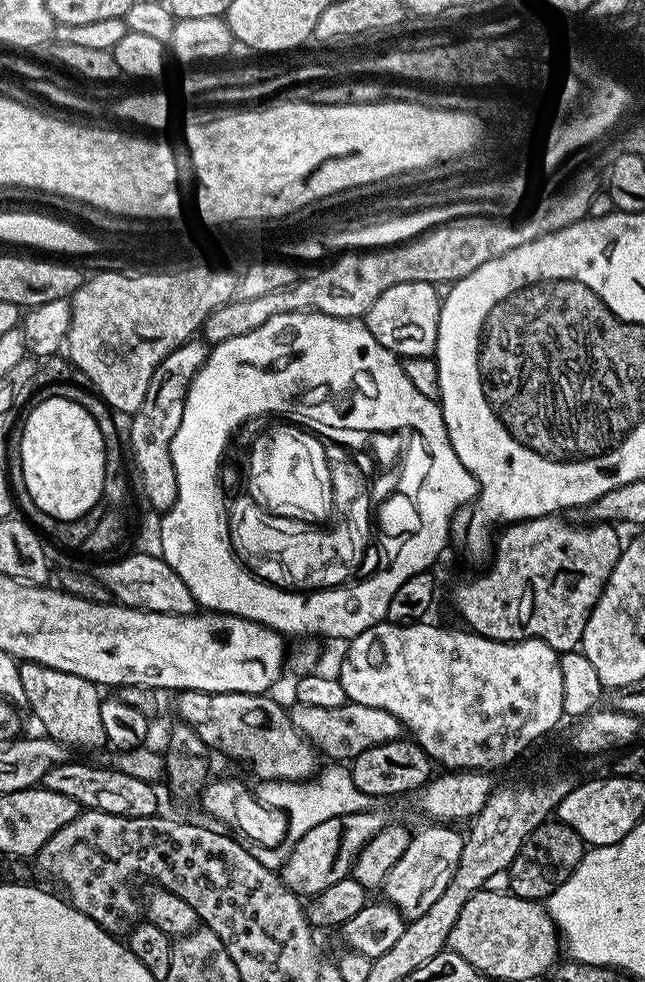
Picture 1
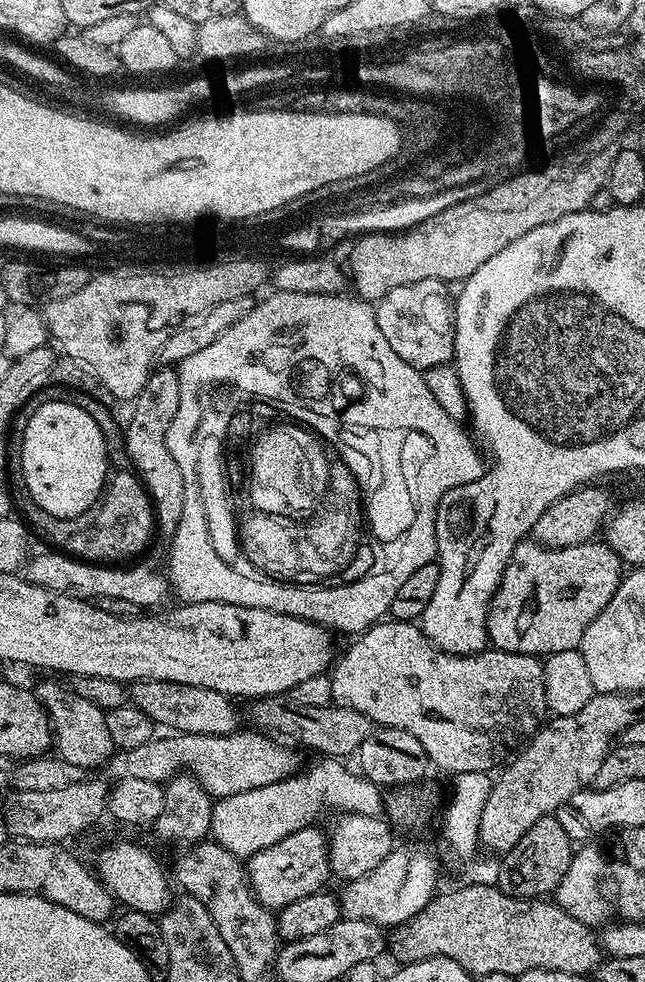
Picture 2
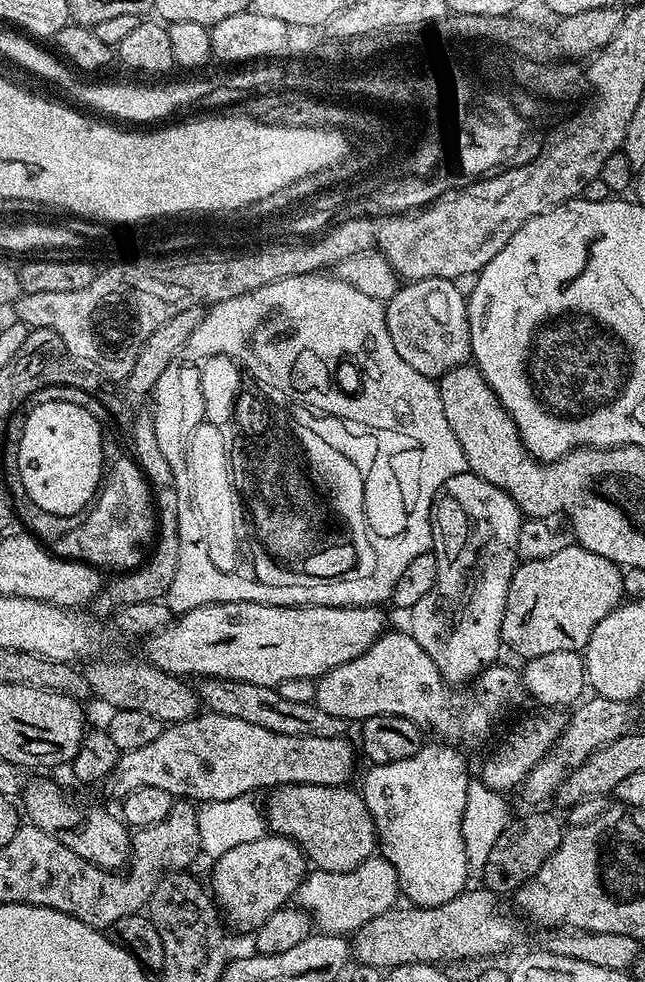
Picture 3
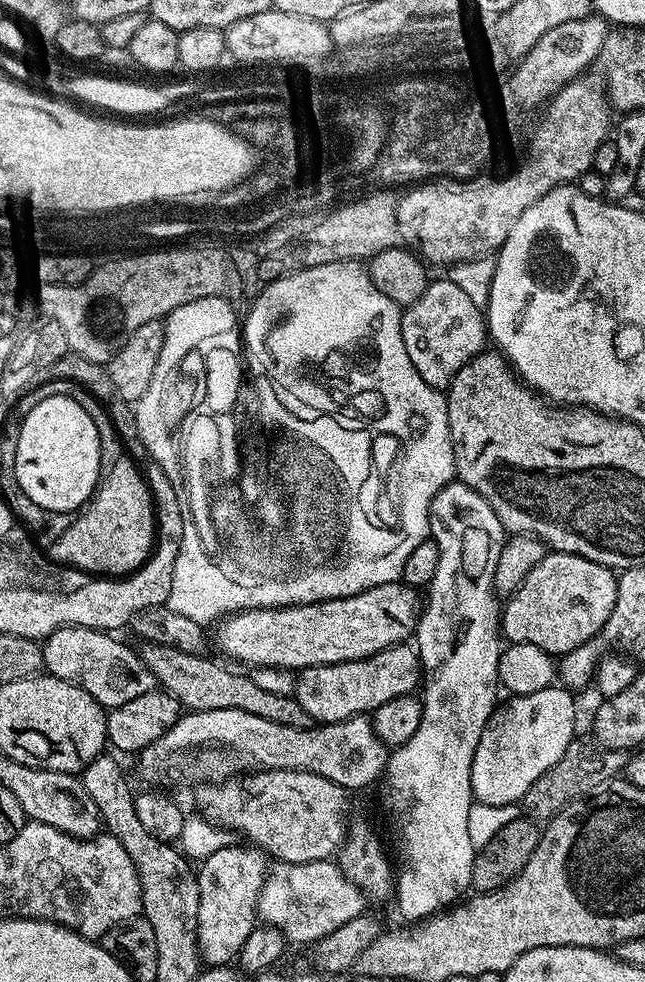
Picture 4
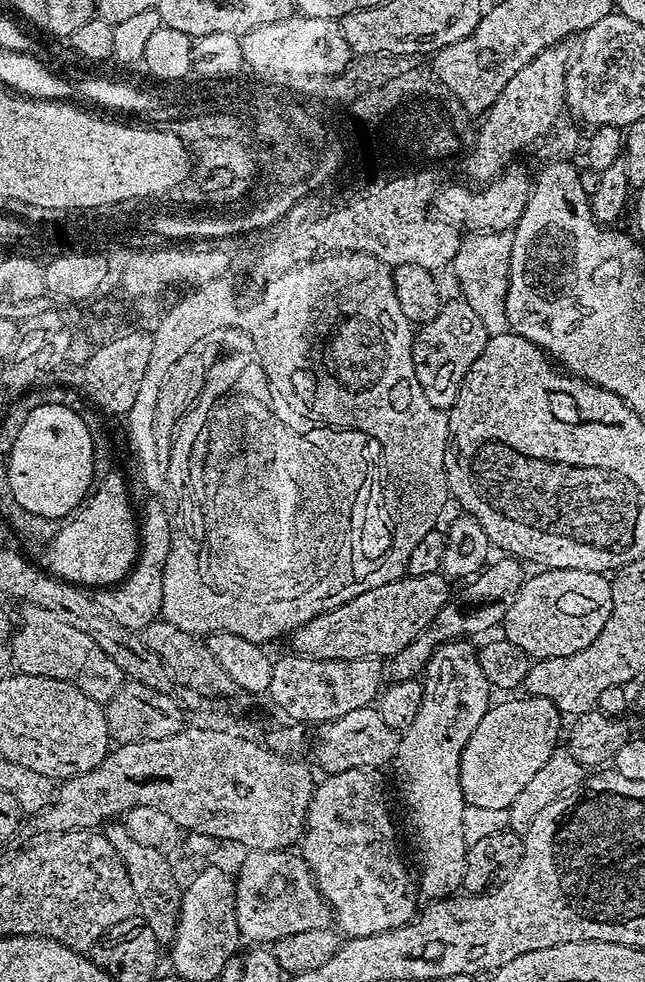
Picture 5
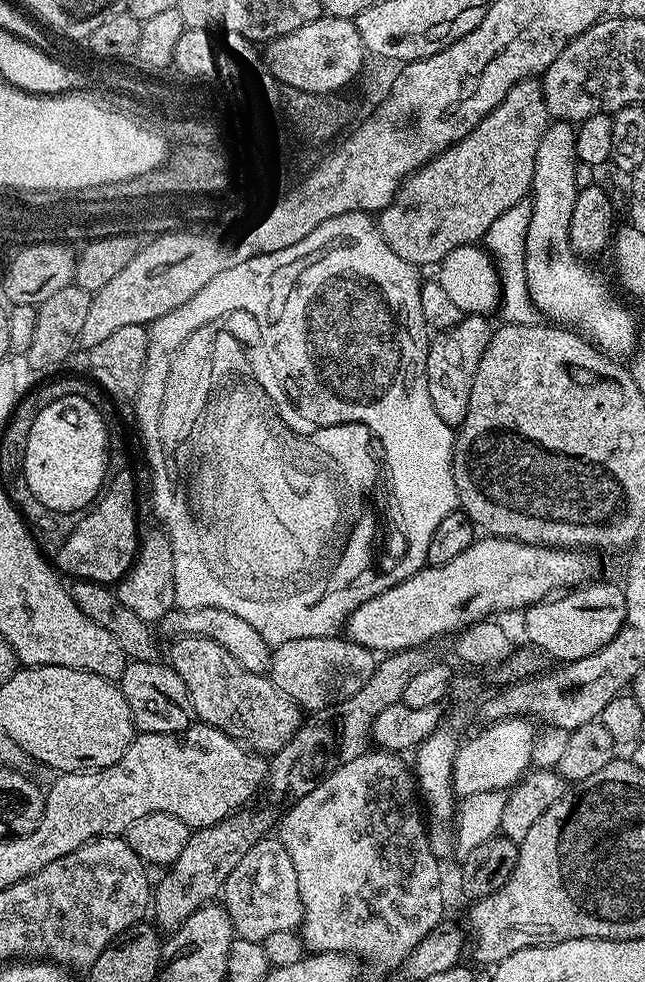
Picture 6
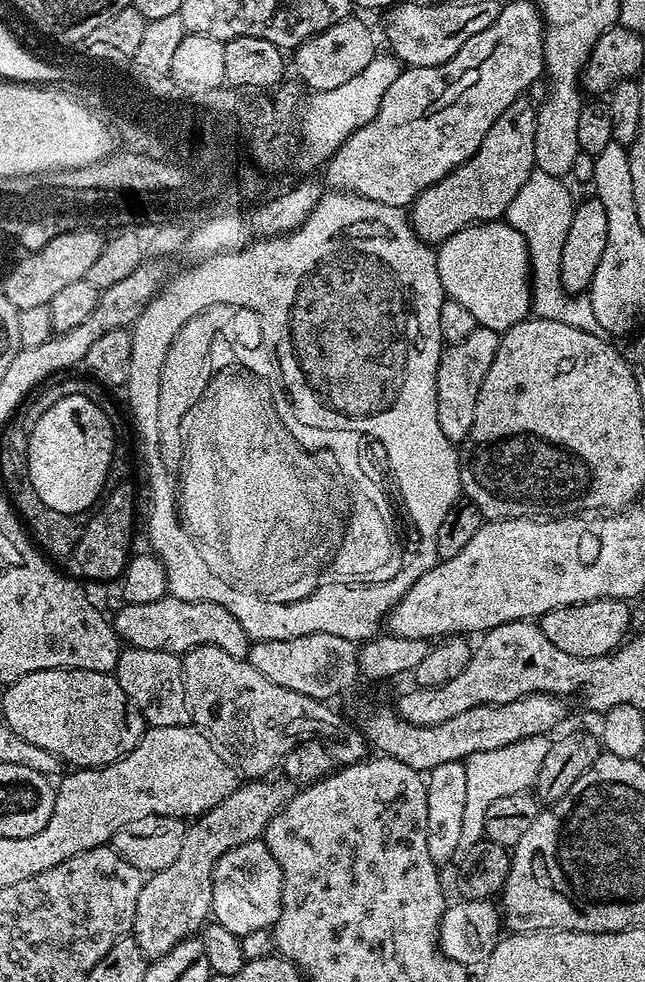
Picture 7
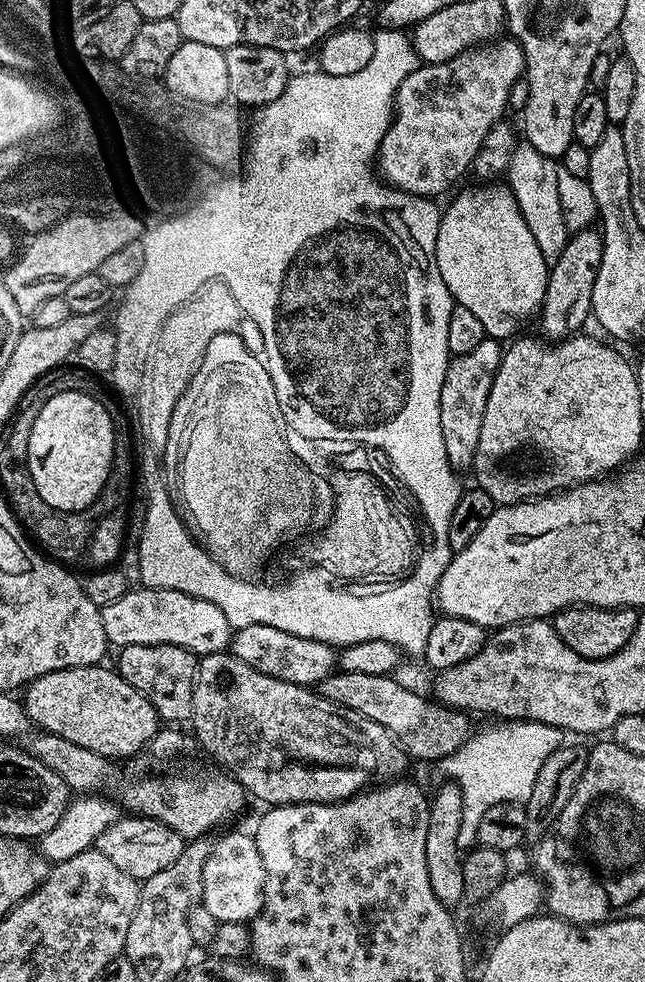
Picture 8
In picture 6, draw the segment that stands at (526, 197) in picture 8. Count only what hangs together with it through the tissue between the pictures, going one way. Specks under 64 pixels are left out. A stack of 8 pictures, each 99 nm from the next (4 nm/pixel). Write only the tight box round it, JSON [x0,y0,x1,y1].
[484,200,541,325]

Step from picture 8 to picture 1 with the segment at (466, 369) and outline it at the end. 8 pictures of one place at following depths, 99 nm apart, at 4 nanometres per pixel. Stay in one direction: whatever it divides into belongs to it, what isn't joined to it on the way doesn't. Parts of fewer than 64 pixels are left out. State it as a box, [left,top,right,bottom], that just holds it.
[362,282,442,356]

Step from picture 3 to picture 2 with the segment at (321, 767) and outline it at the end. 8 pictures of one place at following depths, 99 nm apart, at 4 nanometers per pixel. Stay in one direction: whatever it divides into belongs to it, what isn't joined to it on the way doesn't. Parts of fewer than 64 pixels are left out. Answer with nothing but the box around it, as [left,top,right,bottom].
[2,730,302,844]

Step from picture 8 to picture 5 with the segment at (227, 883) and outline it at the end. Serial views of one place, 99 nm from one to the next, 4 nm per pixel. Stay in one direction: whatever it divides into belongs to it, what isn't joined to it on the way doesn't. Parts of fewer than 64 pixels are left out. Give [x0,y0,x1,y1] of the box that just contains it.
[235,850,330,946]

